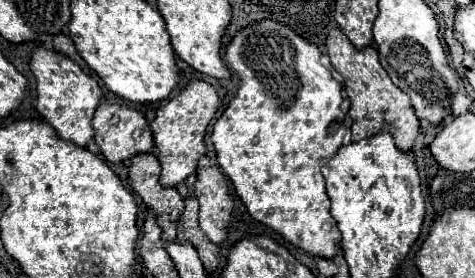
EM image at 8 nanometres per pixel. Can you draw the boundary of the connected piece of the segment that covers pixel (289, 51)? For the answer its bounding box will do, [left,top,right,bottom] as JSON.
[212,18,346,258]

